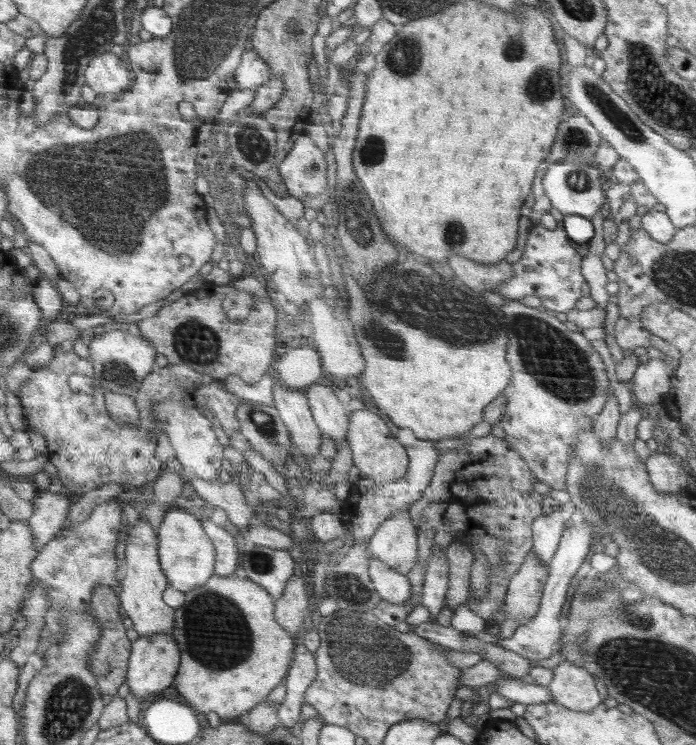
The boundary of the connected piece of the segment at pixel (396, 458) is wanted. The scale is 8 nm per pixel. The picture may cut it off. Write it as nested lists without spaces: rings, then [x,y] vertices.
[[[366,408],[354,410],[348,420],[347,437],[353,464],[359,468],[363,478],[372,478],[380,484],[388,484],[400,480],[408,472],[406,447],[398,441],[384,419],[376,413]]]

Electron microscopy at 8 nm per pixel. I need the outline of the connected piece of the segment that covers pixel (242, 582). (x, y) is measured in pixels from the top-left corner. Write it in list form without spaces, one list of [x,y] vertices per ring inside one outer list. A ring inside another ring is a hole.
[[[214,574],[204,585],[185,593],[184,604],[178,608],[178,626],[174,626],[172,634],[181,648],[181,664],[173,686],[175,692],[198,712],[216,712],[225,722],[260,705],[284,680],[288,668],[292,668],[294,642],[290,632],[277,622],[276,600],[265,587],[247,577]]]

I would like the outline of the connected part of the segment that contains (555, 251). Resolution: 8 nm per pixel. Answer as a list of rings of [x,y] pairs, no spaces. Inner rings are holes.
[[[558,222],[555,230],[549,230],[541,223],[532,224],[526,248],[522,258],[516,262],[515,276],[504,285],[498,286],[495,292],[506,300],[520,300],[524,296],[538,296],[542,301],[542,309],[548,312],[568,313],[575,309],[577,301],[582,297],[590,297],[592,288],[580,272],[582,254],[570,244],[562,222]]]

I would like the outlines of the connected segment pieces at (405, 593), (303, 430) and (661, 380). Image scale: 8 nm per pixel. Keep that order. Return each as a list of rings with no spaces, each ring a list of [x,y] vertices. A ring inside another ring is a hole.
[[[372,555],[368,572],[378,596],[392,604],[404,604],[412,598],[412,584],[406,575],[396,572]]]
[[[277,383],[272,396],[274,407],[295,445],[296,457],[308,468],[304,463],[307,458],[313,458],[320,452],[323,432],[314,422],[307,397],[298,389],[285,388]]]
[[[674,357],[651,358],[645,364],[640,363],[636,369],[634,377],[629,386],[636,396],[637,404],[643,406],[646,404],[660,405],[663,396],[669,392],[671,383],[670,380],[674,375],[679,359]]]

